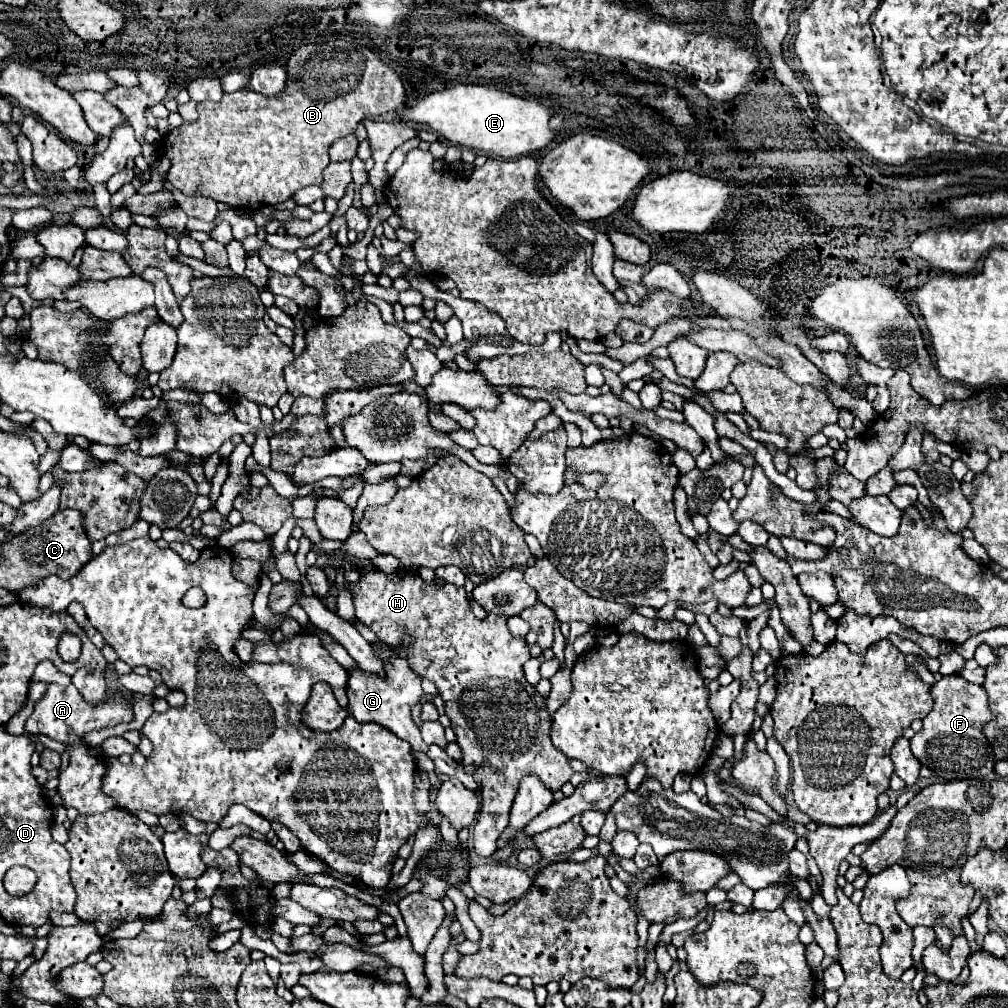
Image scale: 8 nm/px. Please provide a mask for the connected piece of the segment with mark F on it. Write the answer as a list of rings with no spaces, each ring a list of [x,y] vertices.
[[[952,674],[938,680],[932,686],[930,694],[934,698],[934,708],[932,714],[922,720],[922,730],[916,732],[914,738],[910,738],[912,754],[922,766],[942,776],[944,780],[990,776],[994,772],[996,758],[992,754],[992,746],[988,746],[988,738],[984,738],[982,732],[984,724],[992,720],[986,690],[964,680],[958,674]]]

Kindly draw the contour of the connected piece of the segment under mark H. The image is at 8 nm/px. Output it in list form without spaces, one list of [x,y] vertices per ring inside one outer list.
[[[370,570],[362,576],[358,584],[352,584],[356,616],[364,622],[380,640],[390,646],[400,646],[402,634],[412,634],[414,644],[408,650],[408,664],[422,678],[430,678],[438,694],[444,700],[446,716],[452,722],[452,730],[462,748],[462,764],[468,774],[472,774],[480,782],[480,798],[482,808],[478,814],[478,822],[472,828],[474,852],[478,856],[490,856],[496,850],[496,840],[500,832],[508,824],[508,814],[518,792],[518,784],[524,776],[538,776],[542,784],[556,792],[570,780],[574,770],[570,768],[570,758],[564,758],[560,750],[552,746],[550,726],[552,718],[546,708],[546,698],[524,678],[524,662],[530,660],[530,646],[524,636],[514,636],[502,614],[488,614],[484,620],[478,620],[466,600],[466,592],[462,586],[444,582],[444,584],[424,584],[422,578],[414,572],[398,570],[394,574],[384,574],[378,570]]]

